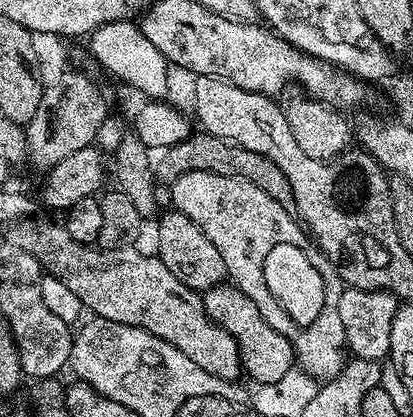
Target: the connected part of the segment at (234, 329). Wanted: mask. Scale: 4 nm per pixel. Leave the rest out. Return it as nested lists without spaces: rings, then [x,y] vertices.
[[[222,281],[203,292],[205,311],[213,322],[235,337],[241,354],[241,365],[246,376],[254,379],[254,384],[276,383],[290,371],[295,363],[295,347],[290,339],[283,337],[255,309],[255,303],[244,295],[238,287]]]

